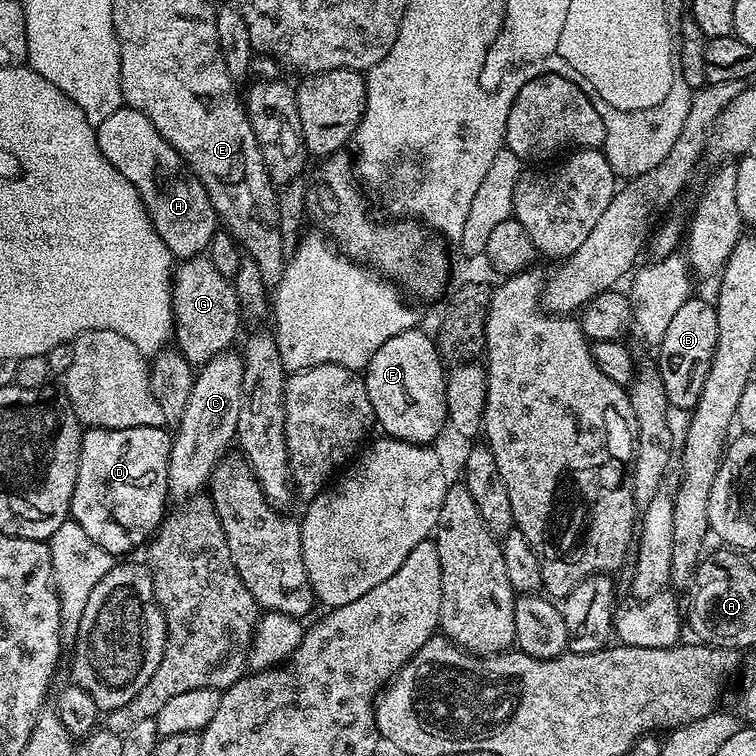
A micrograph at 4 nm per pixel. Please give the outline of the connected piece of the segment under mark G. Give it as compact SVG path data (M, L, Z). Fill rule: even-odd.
M207 255L183 261L170 280L172 286L172 327L175 347L193 366L203 366L210 358L233 347L242 317L232 281L214 267Z

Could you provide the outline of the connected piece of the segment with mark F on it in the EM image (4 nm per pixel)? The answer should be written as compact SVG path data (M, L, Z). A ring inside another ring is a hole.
M419 327L411 328L406 330L402 334L394 334L394 338L390 338L390 342L386 342L378 350L378 354L374 354L374 358L370 358L368 367L363 373L364 385L366 390L370 394L370 406L372 407L372 415L374 417L375 423L378 428L381 428L383 435L385 437L391 438L393 440L401 440L402 442L408 442L410 444L426 444L431 445L433 443L432 439L439 434L440 431L445 431L446 425L448 423L448 407L446 406L446 386L448 381L446 379L446 364L440 355L440 349L436 346L436 341L431 335L428 336L424 332L420 332Z

